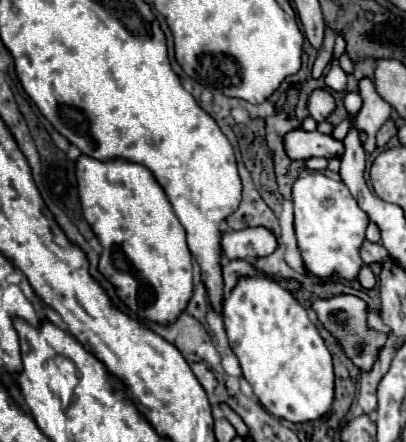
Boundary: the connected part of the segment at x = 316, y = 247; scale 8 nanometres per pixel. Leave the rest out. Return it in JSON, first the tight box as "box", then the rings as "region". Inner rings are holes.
{"box":[292,172,370,280],"region":[[[320,172],[300,176],[292,186],[294,200],[294,226],[296,240],[308,272],[318,278],[344,276],[352,280],[362,268],[360,246],[364,240],[366,226],[370,222],[368,214],[356,204],[344,182],[336,182]]]}

